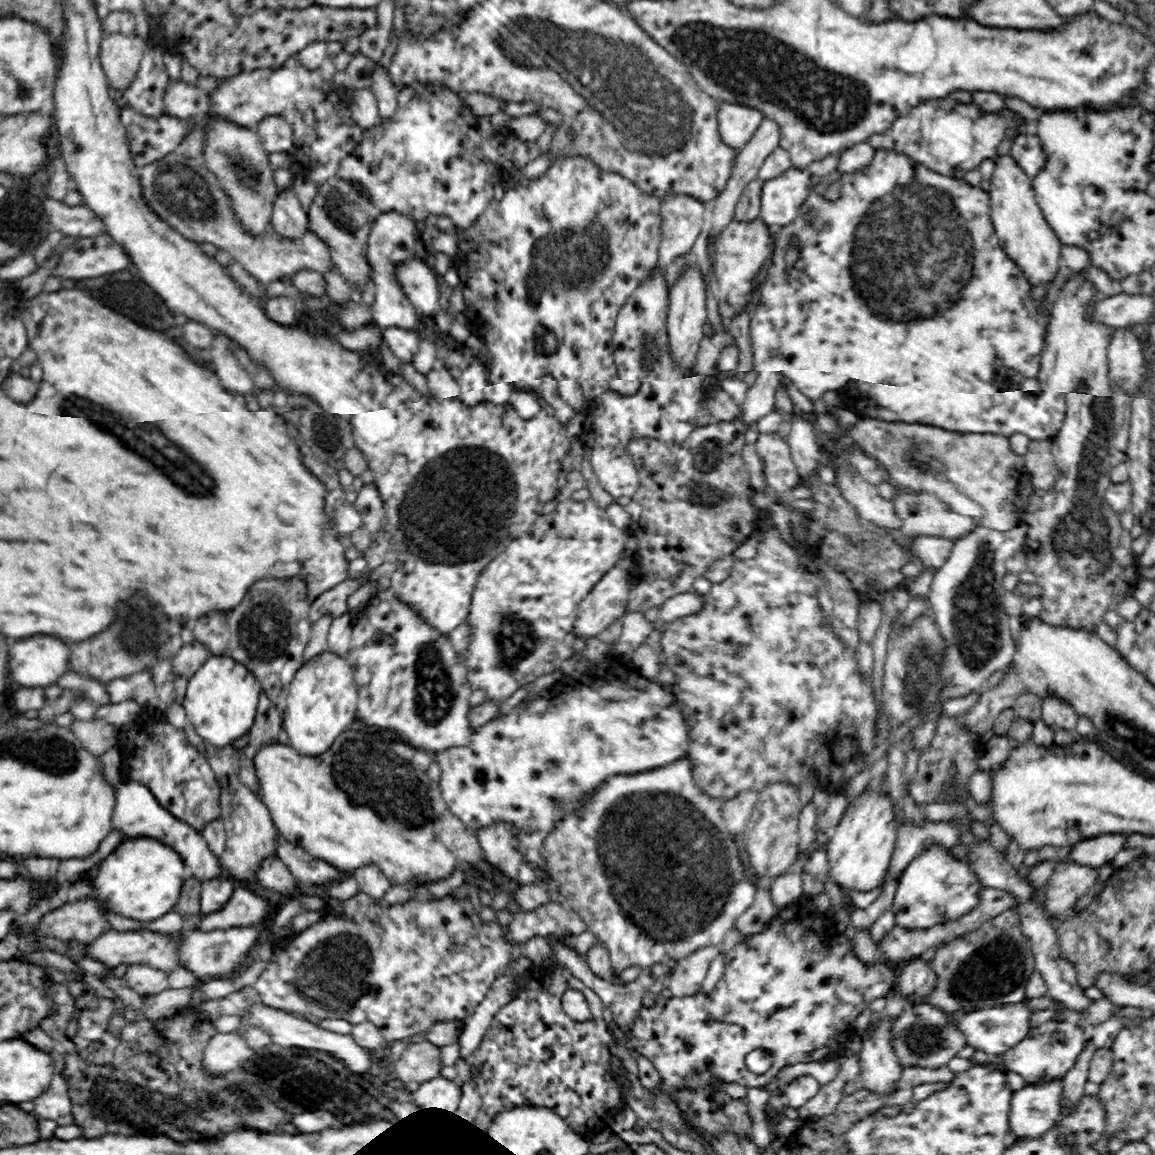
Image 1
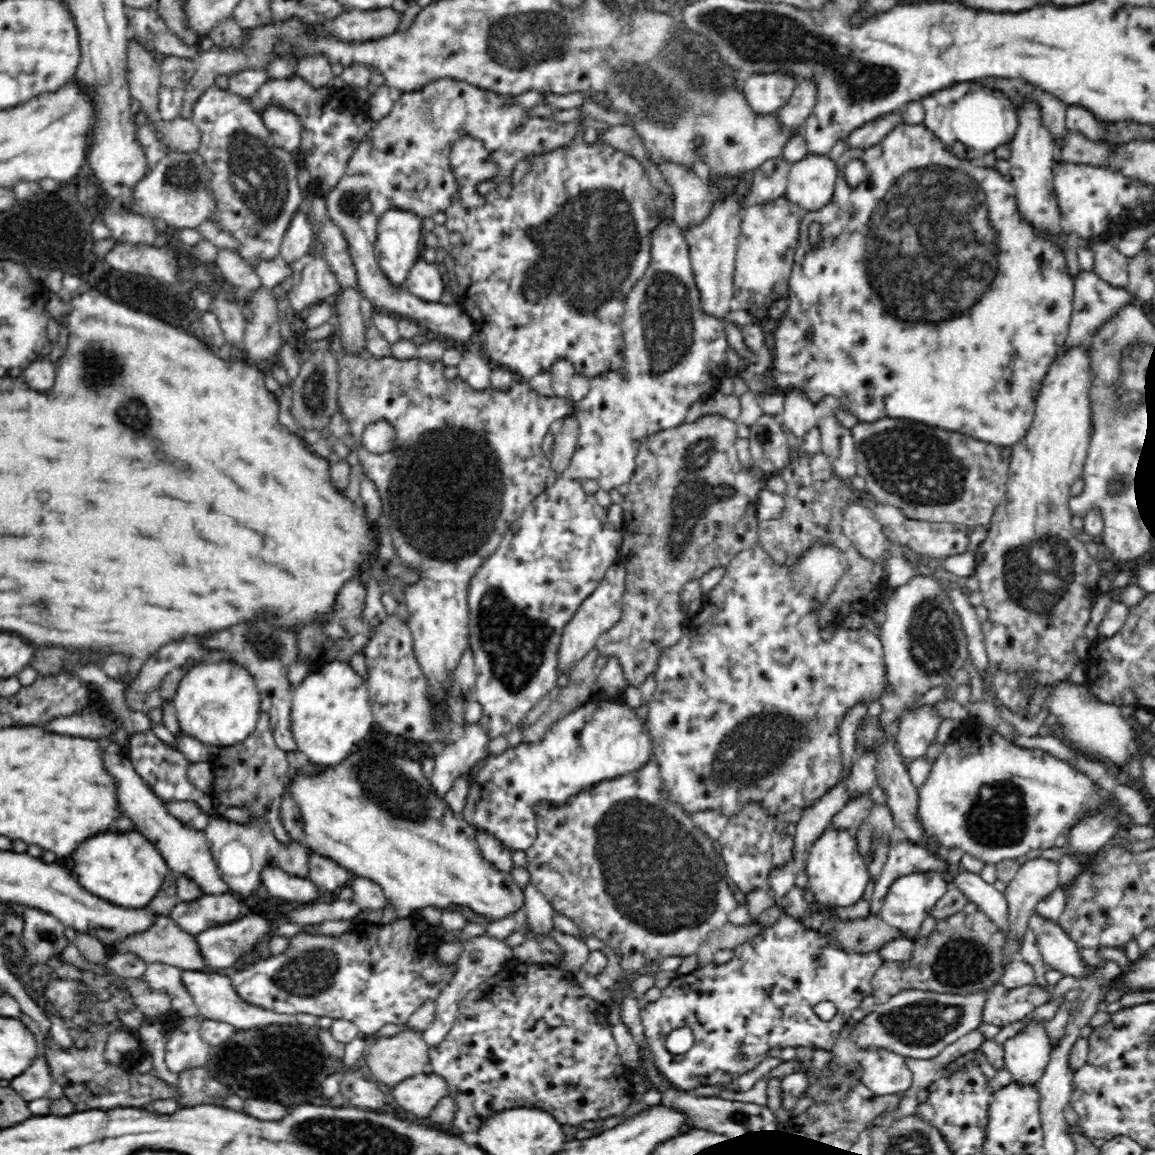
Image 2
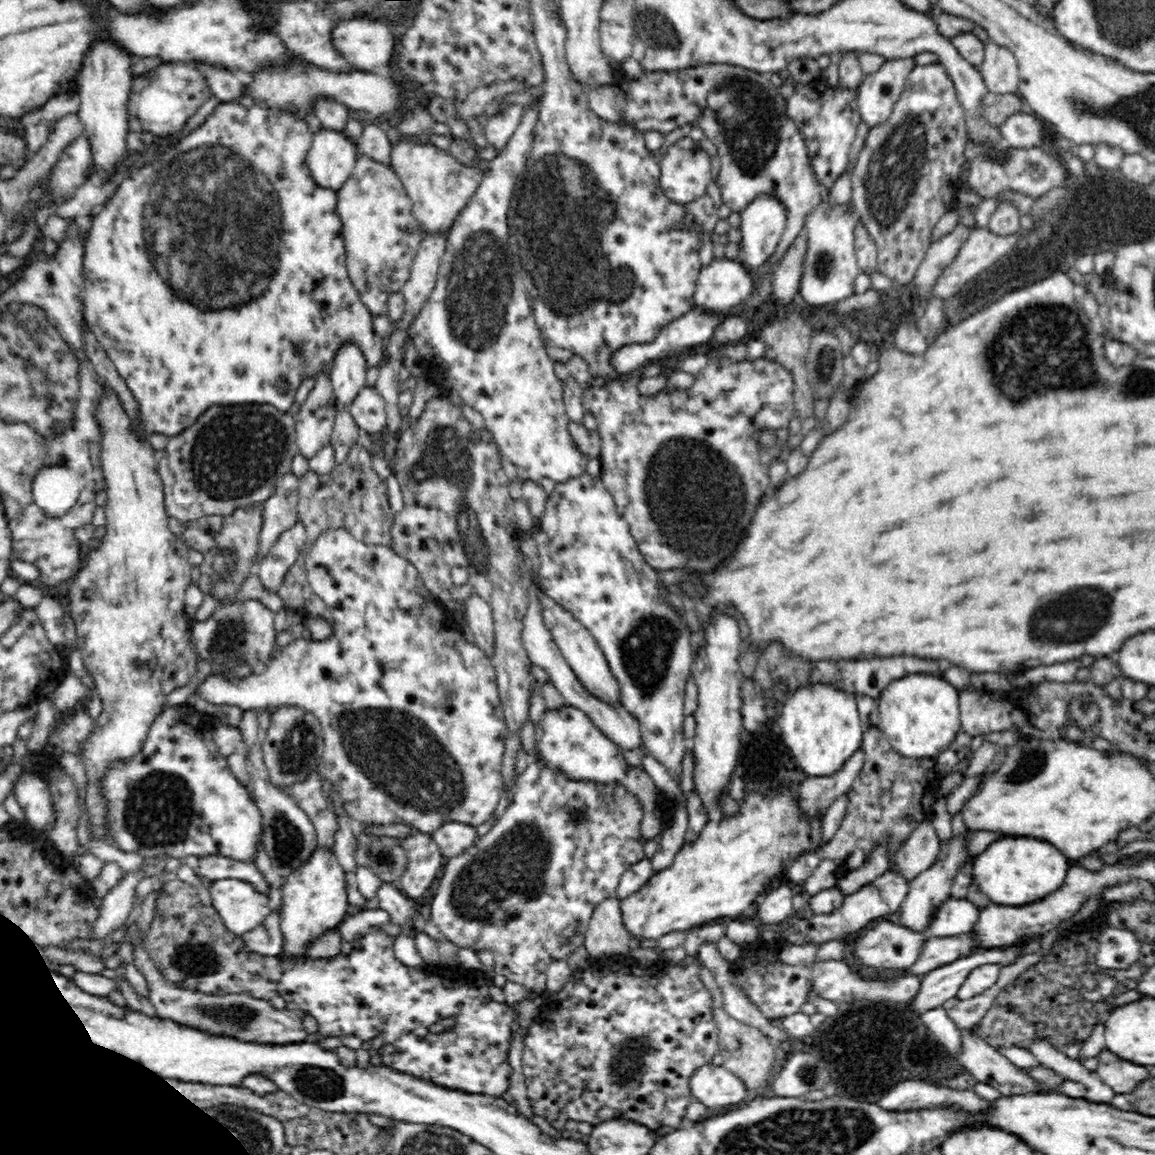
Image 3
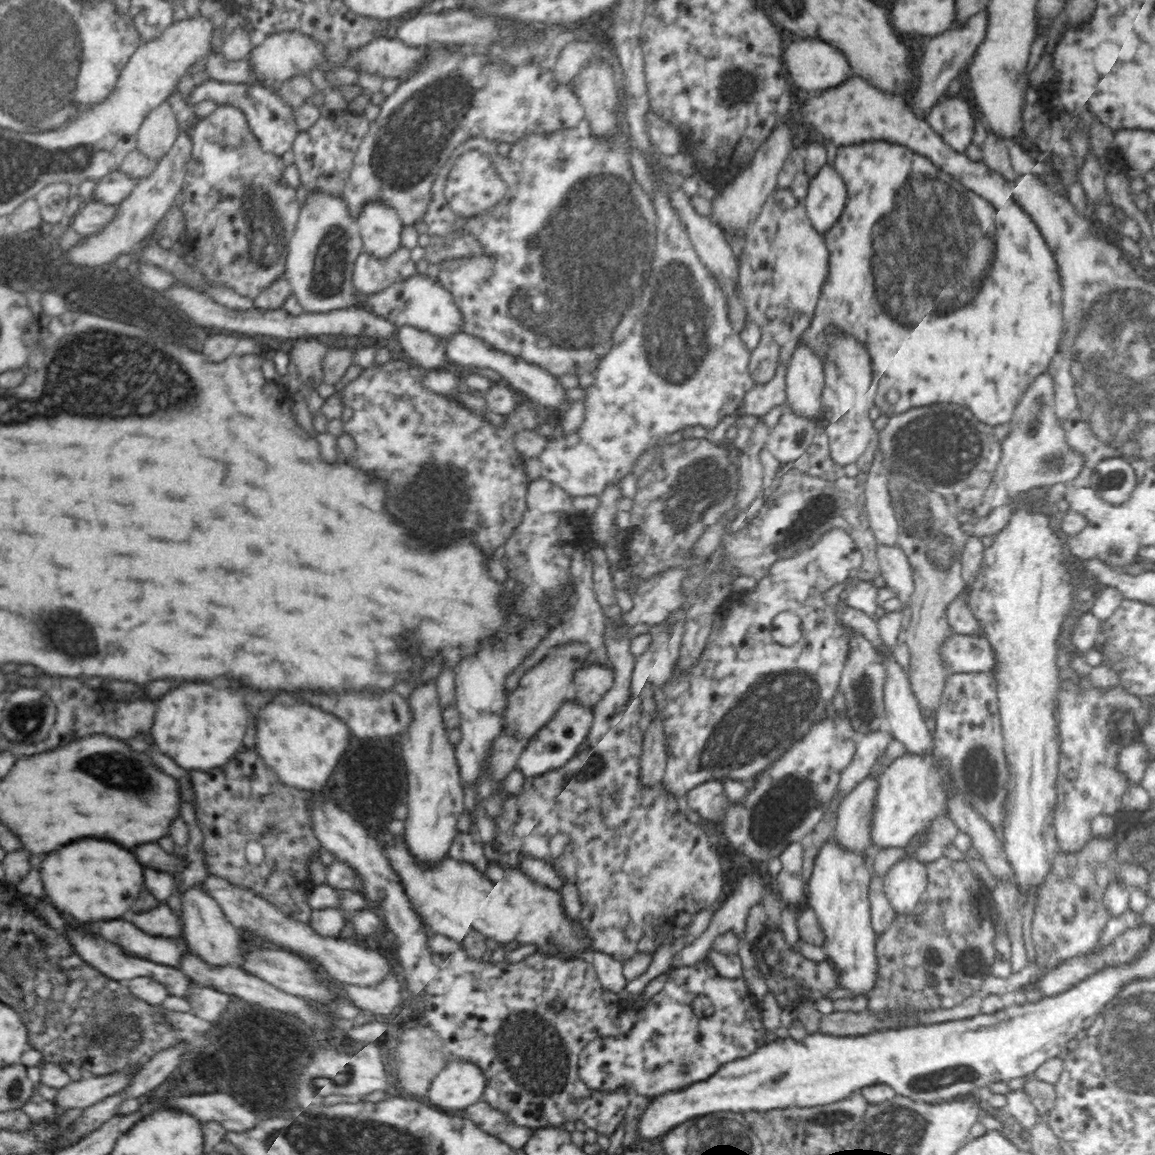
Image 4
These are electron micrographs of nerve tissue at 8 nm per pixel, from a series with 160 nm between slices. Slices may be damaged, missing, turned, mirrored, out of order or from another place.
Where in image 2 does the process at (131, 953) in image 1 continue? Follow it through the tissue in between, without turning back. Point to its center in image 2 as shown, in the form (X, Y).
(163, 941)

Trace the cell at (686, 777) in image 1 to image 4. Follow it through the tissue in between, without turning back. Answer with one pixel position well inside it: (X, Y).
(633, 861)

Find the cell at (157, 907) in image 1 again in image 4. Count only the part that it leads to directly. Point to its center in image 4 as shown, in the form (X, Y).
(96, 880)

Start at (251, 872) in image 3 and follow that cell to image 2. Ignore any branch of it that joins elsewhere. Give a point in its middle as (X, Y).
(906, 856)

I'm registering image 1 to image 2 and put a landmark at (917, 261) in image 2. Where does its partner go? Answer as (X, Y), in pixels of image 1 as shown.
(897, 269)

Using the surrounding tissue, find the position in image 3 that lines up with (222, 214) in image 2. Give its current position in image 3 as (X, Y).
(930, 196)

